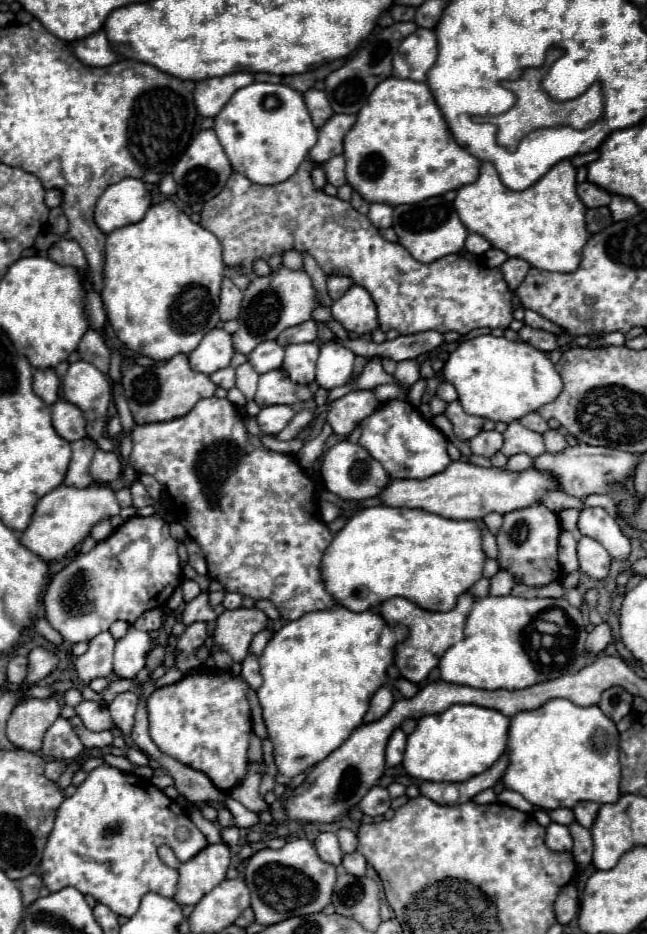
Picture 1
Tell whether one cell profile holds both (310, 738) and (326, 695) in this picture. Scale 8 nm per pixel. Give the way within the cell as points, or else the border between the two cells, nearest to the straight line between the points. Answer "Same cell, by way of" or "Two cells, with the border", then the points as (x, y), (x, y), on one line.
Same cell, by way of (317, 717)

